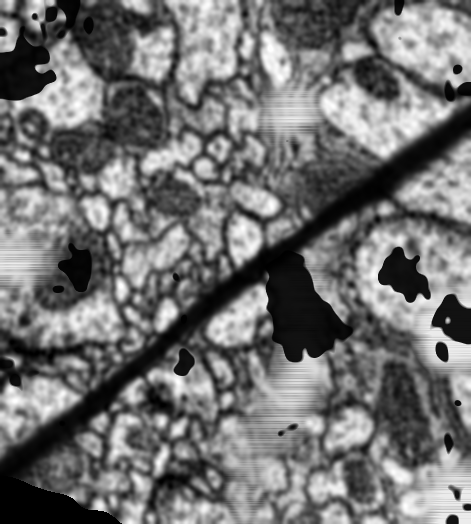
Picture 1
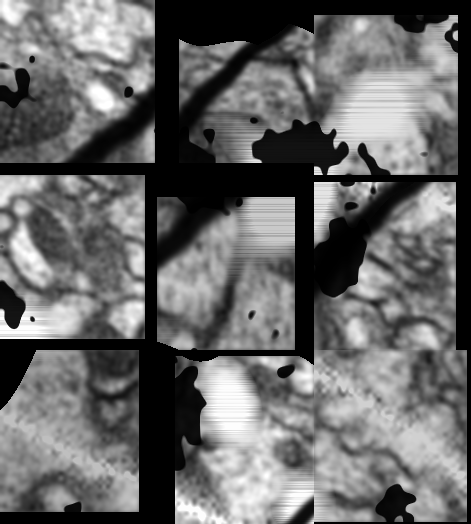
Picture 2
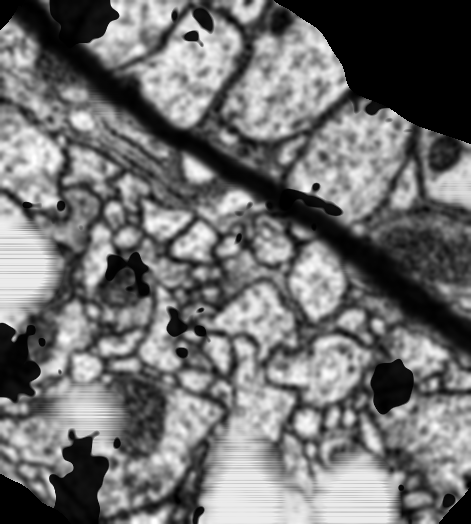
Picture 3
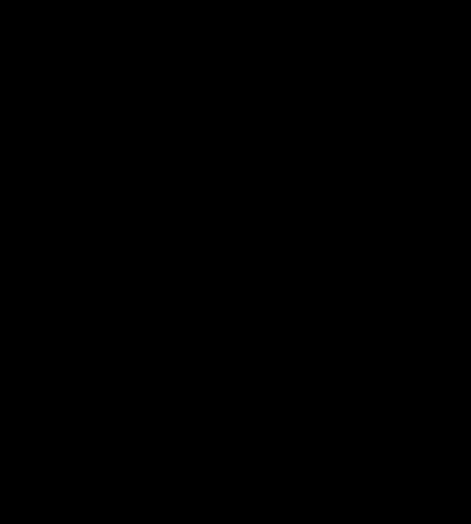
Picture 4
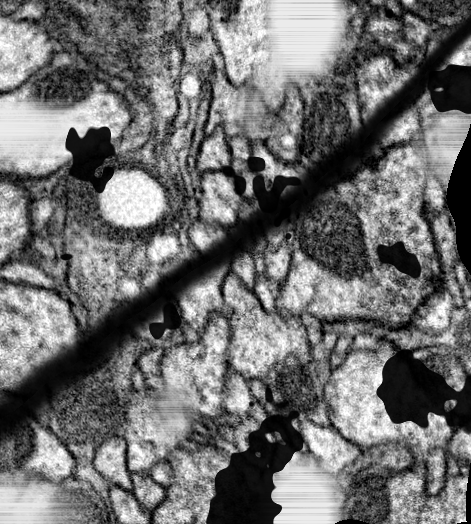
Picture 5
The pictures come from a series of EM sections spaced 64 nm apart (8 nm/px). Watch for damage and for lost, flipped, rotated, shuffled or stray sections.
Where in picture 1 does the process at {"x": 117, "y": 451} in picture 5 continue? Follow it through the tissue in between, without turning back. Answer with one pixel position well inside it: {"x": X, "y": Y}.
{"x": 273, "y": 475}

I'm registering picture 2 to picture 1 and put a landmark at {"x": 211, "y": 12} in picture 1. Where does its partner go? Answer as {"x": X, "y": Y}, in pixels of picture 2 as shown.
{"x": 84, "y": 20}

